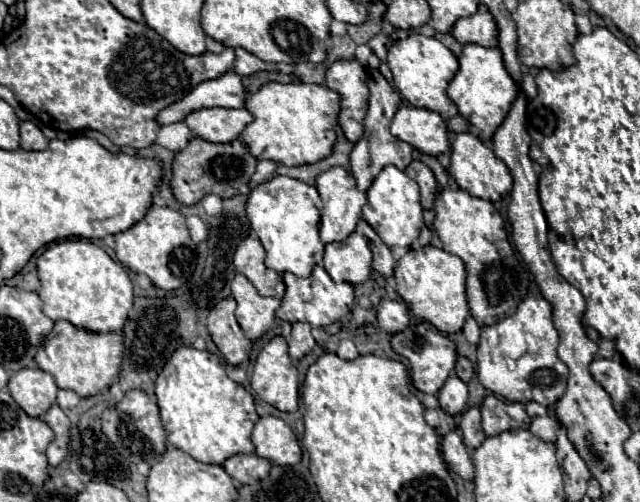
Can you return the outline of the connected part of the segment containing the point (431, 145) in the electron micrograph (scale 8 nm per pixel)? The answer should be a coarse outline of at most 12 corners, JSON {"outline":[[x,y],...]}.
{"outline":[[402,105],[392,135],[434,157],[450,149],[446,121]]}

